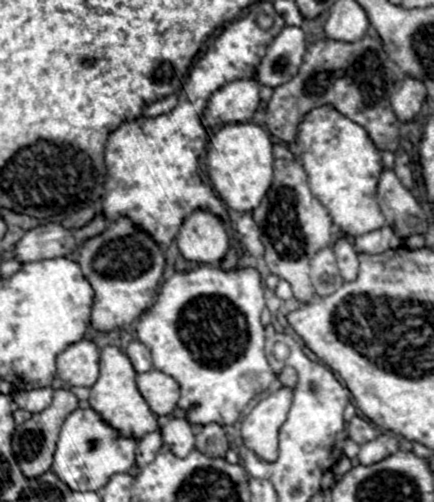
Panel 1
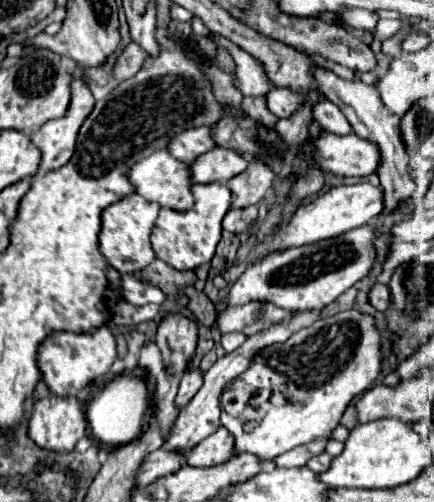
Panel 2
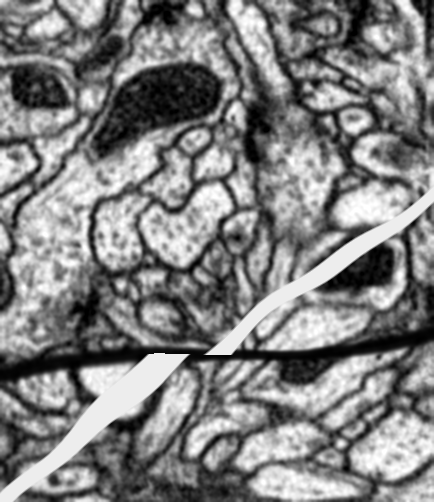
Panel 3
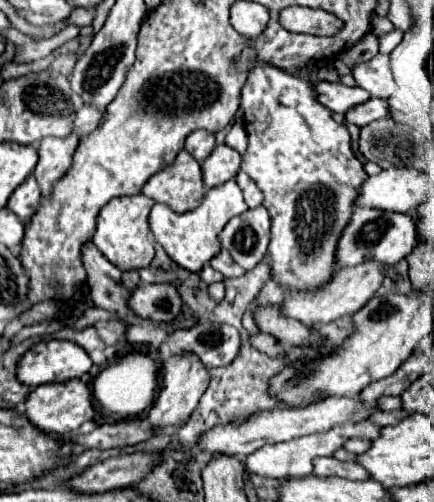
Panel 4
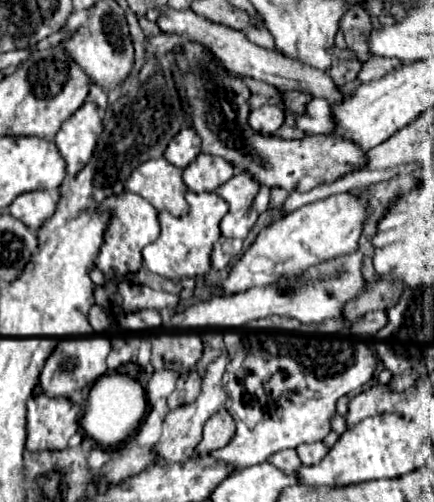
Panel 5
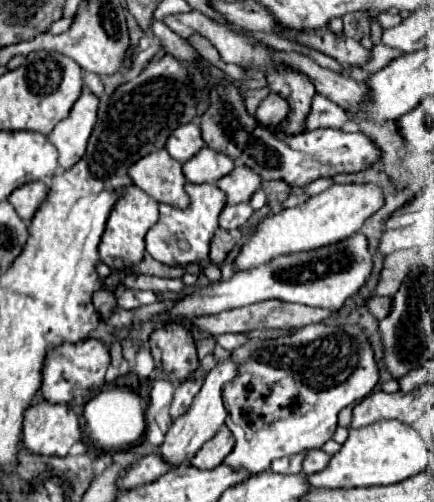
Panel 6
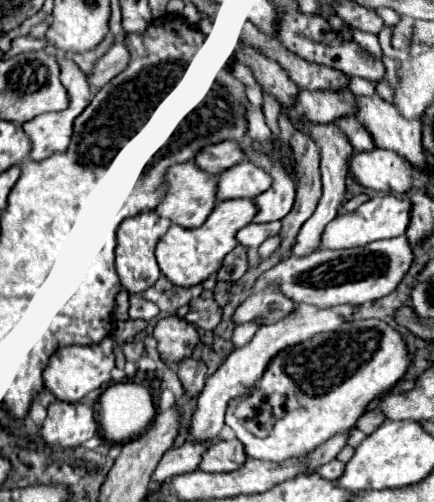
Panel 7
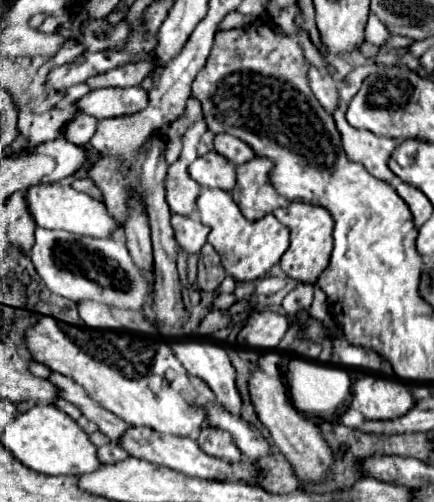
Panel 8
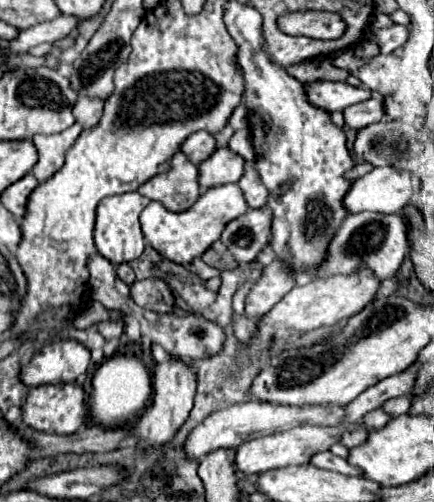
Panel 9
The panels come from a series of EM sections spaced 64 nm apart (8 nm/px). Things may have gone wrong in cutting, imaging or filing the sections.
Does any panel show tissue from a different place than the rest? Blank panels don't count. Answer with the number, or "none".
1

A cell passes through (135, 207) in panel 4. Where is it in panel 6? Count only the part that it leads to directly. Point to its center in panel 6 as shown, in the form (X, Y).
(123, 244)

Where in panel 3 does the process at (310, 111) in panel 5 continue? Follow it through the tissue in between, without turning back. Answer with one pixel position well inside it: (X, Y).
(356, 120)

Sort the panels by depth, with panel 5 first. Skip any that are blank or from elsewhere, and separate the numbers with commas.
5, 6, 2, 7, 8, 3, 9, 4

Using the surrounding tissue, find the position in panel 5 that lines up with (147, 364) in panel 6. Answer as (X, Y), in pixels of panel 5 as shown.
(148, 345)

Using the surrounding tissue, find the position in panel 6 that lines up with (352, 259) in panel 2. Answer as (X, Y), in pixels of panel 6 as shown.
(360, 262)

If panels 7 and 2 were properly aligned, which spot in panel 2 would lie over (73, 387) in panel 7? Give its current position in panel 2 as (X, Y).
(66, 375)

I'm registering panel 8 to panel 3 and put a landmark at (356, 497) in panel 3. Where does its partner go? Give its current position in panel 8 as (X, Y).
(82, 492)

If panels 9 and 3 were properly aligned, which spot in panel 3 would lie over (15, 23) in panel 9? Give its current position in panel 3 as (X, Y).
(15, 19)

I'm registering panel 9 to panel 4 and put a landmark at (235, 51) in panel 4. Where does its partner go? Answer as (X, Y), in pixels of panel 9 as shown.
(228, 54)

